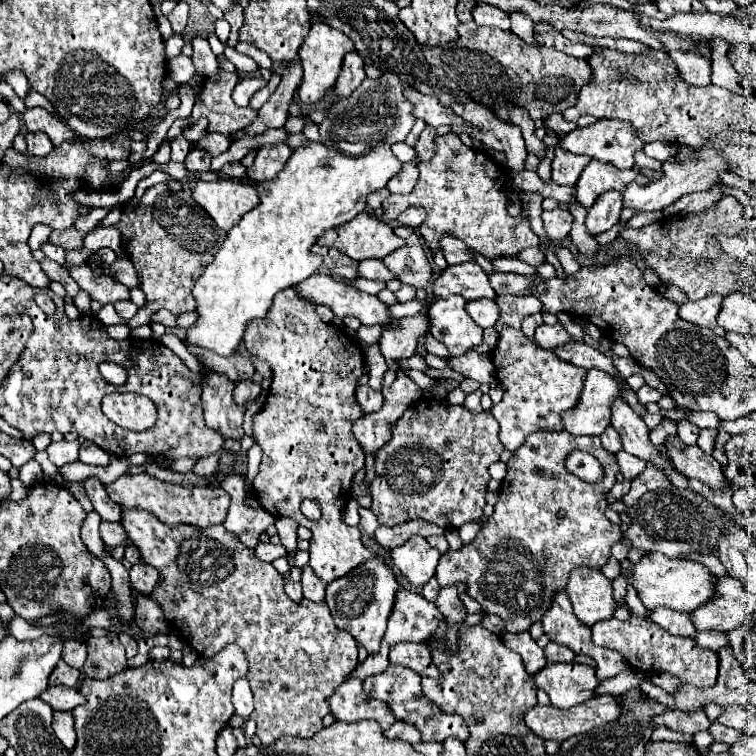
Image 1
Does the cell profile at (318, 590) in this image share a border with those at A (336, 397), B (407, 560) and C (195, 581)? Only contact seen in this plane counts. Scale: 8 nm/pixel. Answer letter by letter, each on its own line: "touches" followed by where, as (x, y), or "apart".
A: touches (317, 575)
B: apart
C: touches (313, 601)

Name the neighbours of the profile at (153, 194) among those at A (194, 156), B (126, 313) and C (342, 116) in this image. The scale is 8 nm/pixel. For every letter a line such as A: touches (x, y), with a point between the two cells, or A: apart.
A: apart
B: touches (134, 315)
C: touches (204, 270)

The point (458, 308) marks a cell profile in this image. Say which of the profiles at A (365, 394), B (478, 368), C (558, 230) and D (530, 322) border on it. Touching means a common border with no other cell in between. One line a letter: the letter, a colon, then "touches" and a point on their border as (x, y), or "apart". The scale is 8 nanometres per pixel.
A: apart
B: touches (461, 353)
C: apart
D: apart

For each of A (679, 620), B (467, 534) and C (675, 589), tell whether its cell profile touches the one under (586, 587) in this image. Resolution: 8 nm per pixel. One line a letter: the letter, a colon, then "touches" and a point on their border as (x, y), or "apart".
A: apart
B: apart
C: apart

